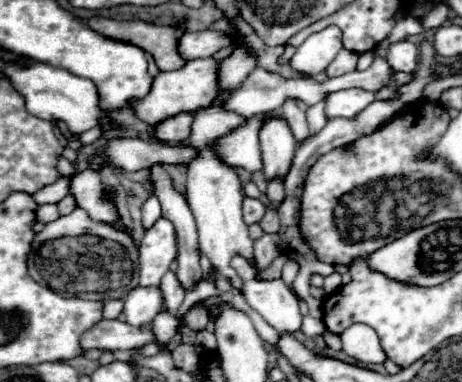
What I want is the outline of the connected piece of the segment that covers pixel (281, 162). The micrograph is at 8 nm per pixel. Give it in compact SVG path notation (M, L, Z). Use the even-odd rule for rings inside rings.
M266 115L260 129L260 149L264 161L266 179L284 177L288 173L288 165L296 153L296 139L288 129L288 123L280 115Z

